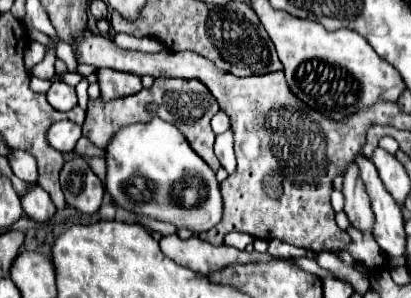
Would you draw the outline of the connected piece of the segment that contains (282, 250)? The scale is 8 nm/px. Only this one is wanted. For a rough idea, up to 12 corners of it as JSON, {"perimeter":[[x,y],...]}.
{"perimeter":[[270,241],[268,253],[274,257],[308,257],[316,259],[316,253]]}

